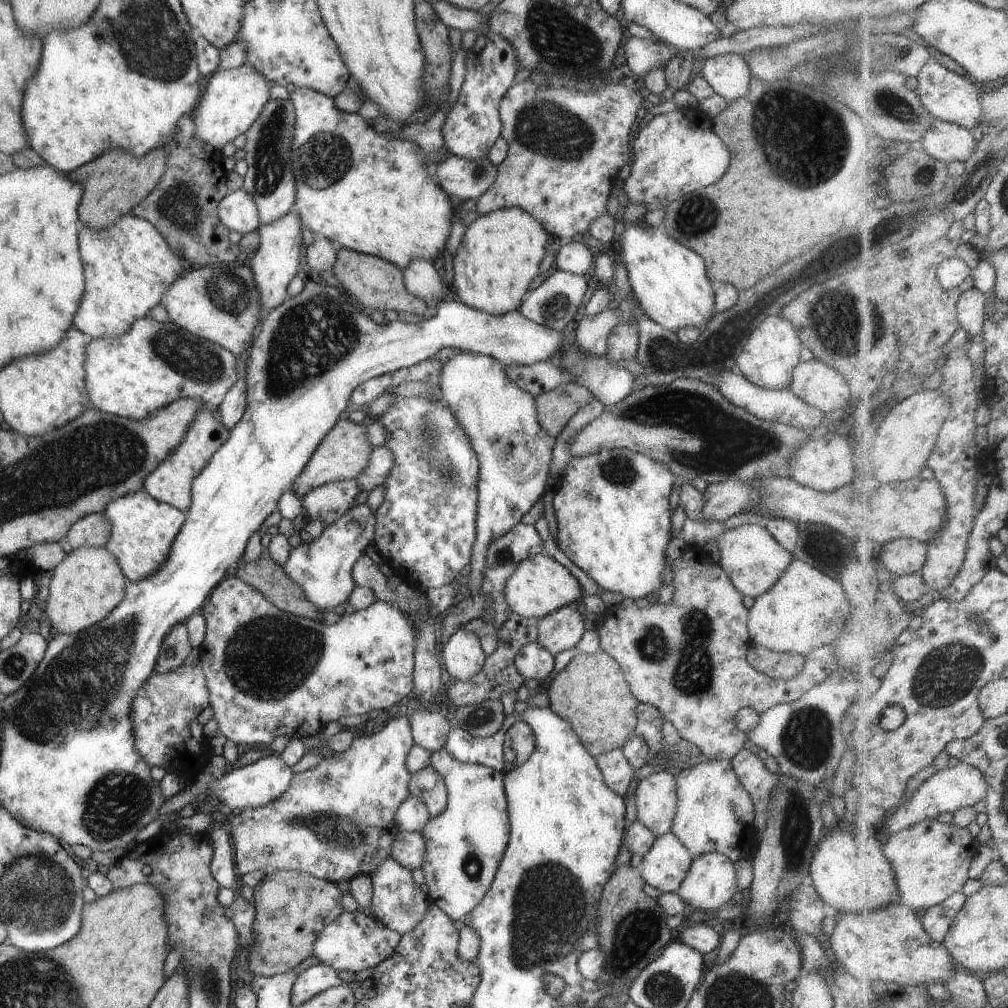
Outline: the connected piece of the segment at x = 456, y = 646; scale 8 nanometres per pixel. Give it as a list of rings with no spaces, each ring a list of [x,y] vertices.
[[[460,628],[449,637],[446,644],[439,650],[440,662],[448,681],[466,681],[471,675],[477,674],[484,663],[485,654],[480,649],[479,639],[465,629]]]

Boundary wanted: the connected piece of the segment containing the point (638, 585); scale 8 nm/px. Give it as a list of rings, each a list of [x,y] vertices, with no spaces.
[[[622,448],[601,449],[594,453],[589,453],[580,457],[573,457],[564,466],[564,471],[556,478],[556,487],[552,500],[554,517],[556,518],[556,527],[552,529],[556,545],[561,552],[580,568],[600,587],[603,591],[619,592],[624,598],[645,598],[651,594],[657,594],[657,590],[661,588],[662,582],[660,574],[665,568],[665,546],[671,538],[671,524],[669,516],[672,512],[669,510],[669,492],[674,481],[674,474],[663,464],[655,459],[649,458],[647,455],[636,453],[635,451]]]

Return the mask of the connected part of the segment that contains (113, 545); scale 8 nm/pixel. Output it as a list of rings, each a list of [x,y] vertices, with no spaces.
[[[145,490],[109,501],[102,513],[110,524],[110,533],[104,547],[116,558],[127,582],[140,581],[160,569],[186,517],[186,511],[156,501]]]

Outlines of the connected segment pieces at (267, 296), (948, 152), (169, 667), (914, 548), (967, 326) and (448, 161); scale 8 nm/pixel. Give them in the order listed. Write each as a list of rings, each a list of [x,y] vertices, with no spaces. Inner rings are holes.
[[[291,210],[283,213],[283,216],[280,216],[278,219],[275,219],[273,222],[259,225],[257,228],[259,244],[257,245],[256,250],[248,257],[246,263],[249,268],[252,270],[253,278],[255,281],[255,286],[259,291],[259,304],[260,309],[260,320],[258,321],[258,327],[262,318],[266,316],[268,310],[271,310],[273,307],[276,307],[280,302],[283,302],[287,295],[285,293],[285,288],[289,281],[295,274],[302,274],[302,257],[299,248],[301,248],[301,235],[300,232],[303,230],[301,221],[299,220],[298,214]]]
[[[935,119],[931,130],[927,131],[926,137],[921,144],[927,149],[930,155],[943,162],[953,162],[954,160],[966,163],[971,155],[977,149],[978,143],[975,143],[973,134],[965,127],[958,124],[948,123],[941,119]]]
[[[185,622],[174,624],[162,640],[160,654],[156,658],[155,672],[168,673],[176,669],[191,649]]]
[[[911,537],[900,538],[873,550],[897,577],[921,573],[928,557],[928,544]]]
[[[979,289],[968,290],[959,299],[958,319],[960,326],[967,332],[968,336],[984,333],[984,324],[987,318],[985,308],[987,308],[986,294]]]
[[[451,155],[433,164],[433,177],[448,194],[461,200],[477,198],[493,182],[497,167],[487,157],[473,160]]]

